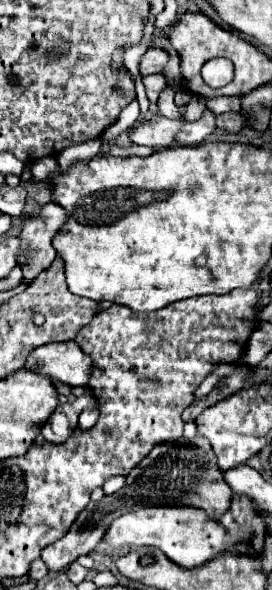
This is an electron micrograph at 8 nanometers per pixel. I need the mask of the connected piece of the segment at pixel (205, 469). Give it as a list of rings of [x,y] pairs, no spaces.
[[[198,436],[196,442],[190,444],[160,444],[156,446],[132,472],[126,476],[126,484],[122,490],[104,496],[98,502],[90,502],[84,512],[76,518],[72,528],[54,544],[42,550],[42,560],[48,566],[48,572],[60,572],[68,564],[72,564],[78,556],[92,552],[108,524],[114,516],[134,512],[136,508],[148,506],[194,506],[204,510],[212,518],[220,518],[232,500],[232,490],[224,480],[220,468],[216,468],[216,454],[204,436]]]

